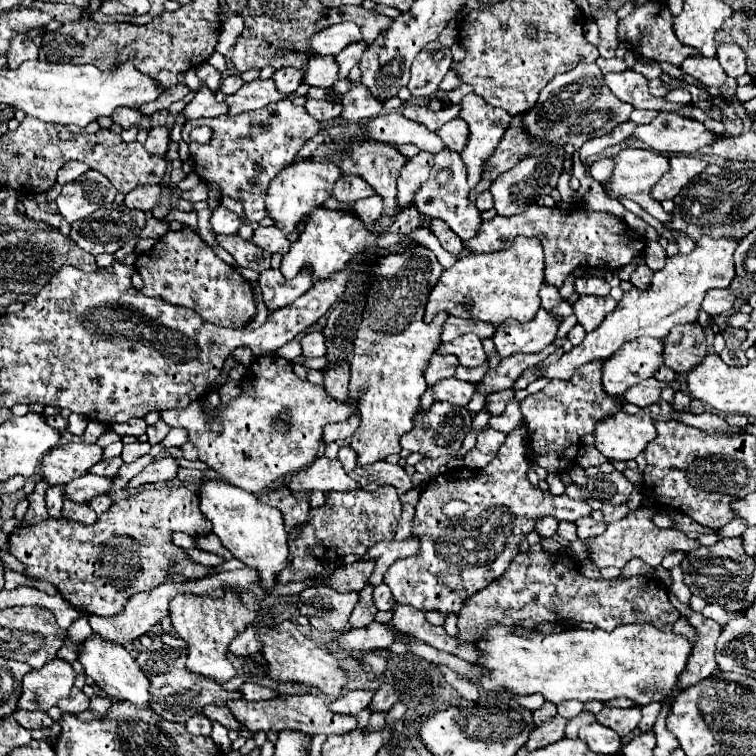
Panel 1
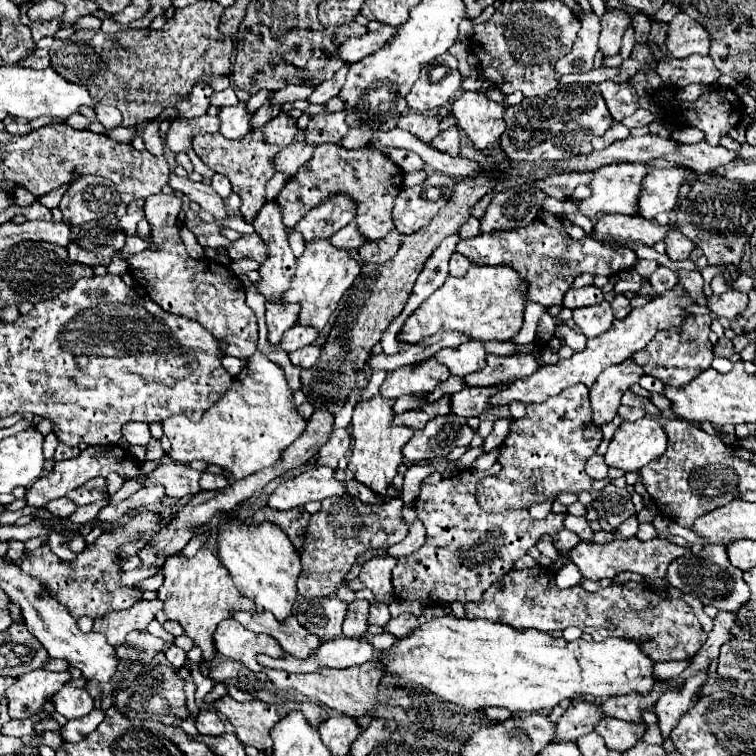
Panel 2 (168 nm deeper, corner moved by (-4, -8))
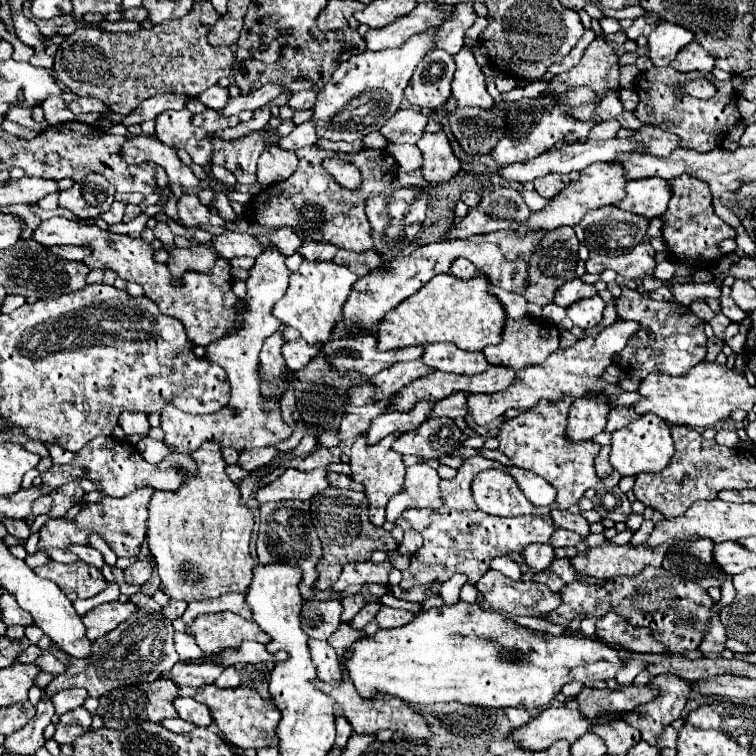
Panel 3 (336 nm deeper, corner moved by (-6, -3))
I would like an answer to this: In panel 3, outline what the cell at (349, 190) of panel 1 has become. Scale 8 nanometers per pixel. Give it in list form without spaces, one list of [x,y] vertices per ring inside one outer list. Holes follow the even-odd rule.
[[[276,229],[274,233],[270,233],[270,235],[254,235],[256,239],[258,239],[258,243],[264,247],[264,249],[268,249],[270,245],[272,247],[276,247],[278,249],[278,253],[282,253],[282,255],[292,255],[292,253],[296,253],[296,249],[302,245],[302,239],[300,239],[300,235],[296,233],[296,231],[292,231],[292,229]]]

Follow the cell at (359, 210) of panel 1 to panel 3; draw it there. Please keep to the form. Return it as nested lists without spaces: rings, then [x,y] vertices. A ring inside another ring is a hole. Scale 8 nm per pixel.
[[[310,241],[310,243],[304,243],[296,253],[300,253],[304,259],[312,259],[312,261],[330,261],[336,251],[338,251],[338,247],[334,247],[326,241]]]

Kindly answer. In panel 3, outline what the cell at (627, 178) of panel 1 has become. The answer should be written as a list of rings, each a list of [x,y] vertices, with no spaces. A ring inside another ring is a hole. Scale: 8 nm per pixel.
[[[618,163],[588,165],[584,171],[580,171],[580,177],[572,179],[570,185],[566,185],[560,193],[556,193],[542,211],[530,213],[530,217],[524,223],[520,223],[518,229],[522,229],[522,233],[528,233],[528,231],[546,233],[546,231],[552,231],[552,229],[564,227],[564,225],[574,227],[576,223],[580,223],[580,219],[584,217],[586,211],[598,209],[604,205],[614,205],[616,201],[620,201],[624,197],[624,183],[626,183],[624,171]]]

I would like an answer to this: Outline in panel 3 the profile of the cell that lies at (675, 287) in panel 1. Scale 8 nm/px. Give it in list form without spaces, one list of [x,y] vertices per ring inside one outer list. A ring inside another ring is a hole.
[[[616,321],[610,327],[602,329],[596,337],[584,337],[578,339],[570,349],[558,349],[554,351],[544,363],[530,365],[520,371],[516,371],[514,383],[506,391],[498,391],[492,395],[468,395],[468,415],[476,425],[490,425],[490,421],[502,417],[508,409],[532,409],[540,399],[546,401],[560,401],[564,397],[582,397],[584,391],[600,391],[614,393],[614,385],[600,381],[600,375],[606,371],[606,367],[612,365],[612,355],[624,349],[624,343],[628,343],[630,335],[636,333],[638,323],[634,321]]]

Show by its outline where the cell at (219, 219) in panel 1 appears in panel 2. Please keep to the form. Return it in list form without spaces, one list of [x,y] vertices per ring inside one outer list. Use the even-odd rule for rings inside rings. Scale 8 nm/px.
[[[174,172],[170,174],[170,182],[168,182],[174,190],[182,192],[184,196],[188,196],[192,202],[198,202],[202,206],[202,210],[210,212],[214,216],[214,220],[228,220],[230,214],[224,206],[224,200],[212,190],[212,186],[208,184],[200,184],[200,182],[190,182],[188,178],[180,178]]]

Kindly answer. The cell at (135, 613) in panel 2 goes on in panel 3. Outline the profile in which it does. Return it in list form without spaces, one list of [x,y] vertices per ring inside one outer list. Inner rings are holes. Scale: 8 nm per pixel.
[[[120,601],[102,603],[102,605],[94,607],[86,615],[82,615],[82,623],[86,625],[88,639],[94,641],[100,635],[116,629],[118,623],[122,623],[124,619],[128,619],[128,615],[132,615],[134,609],[136,609],[134,603],[120,603]]]

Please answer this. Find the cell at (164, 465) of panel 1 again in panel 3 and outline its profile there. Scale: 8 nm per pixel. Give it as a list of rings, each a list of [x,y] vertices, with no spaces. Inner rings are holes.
[[[140,489],[134,491],[128,497],[114,499],[114,497],[104,497],[98,503],[90,503],[80,509],[78,517],[74,519],[48,519],[40,527],[40,541],[38,541],[38,551],[46,553],[48,549],[62,549],[68,551],[68,545],[88,545],[90,535],[100,535],[110,549],[120,555],[120,557],[136,557],[140,553],[140,547],[146,541],[146,531],[148,531],[148,503],[152,497],[152,489]]]

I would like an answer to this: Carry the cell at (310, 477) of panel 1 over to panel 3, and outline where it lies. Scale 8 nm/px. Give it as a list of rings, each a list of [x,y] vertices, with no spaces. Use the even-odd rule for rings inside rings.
[[[286,469],[276,481],[256,491],[256,501],[268,503],[286,499],[300,499],[300,501],[312,499],[318,491],[328,487],[326,475],[328,475],[326,469],[314,469],[308,473],[302,473],[298,469]]]

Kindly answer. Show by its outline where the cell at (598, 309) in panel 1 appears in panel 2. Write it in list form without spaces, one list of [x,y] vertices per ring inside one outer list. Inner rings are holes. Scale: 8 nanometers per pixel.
[[[604,300],[594,306],[576,308],[572,318],[574,318],[574,322],[578,324],[578,328],[582,330],[582,334],[586,338],[596,338],[596,336],[604,334],[612,326],[614,312],[612,312],[610,304]]]

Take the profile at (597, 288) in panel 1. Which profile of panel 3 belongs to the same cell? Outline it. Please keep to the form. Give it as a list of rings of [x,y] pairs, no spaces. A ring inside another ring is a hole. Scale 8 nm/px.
[[[572,279],[564,287],[560,287],[560,291],[556,291],[554,303],[560,307],[568,307],[570,303],[584,299],[584,297],[592,297],[592,295],[596,295],[594,285],[586,285],[580,279]]]

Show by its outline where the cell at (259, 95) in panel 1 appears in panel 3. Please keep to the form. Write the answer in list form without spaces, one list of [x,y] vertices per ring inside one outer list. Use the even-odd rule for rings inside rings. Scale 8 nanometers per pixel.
[[[206,109],[204,113],[194,115],[194,117],[192,117],[192,123],[194,123],[196,127],[204,129],[206,133],[226,129],[226,125],[222,125],[222,123],[224,123],[224,119],[222,119],[222,117],[218,115],[218,111],[214,111],[214,109]]]

